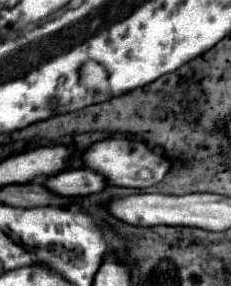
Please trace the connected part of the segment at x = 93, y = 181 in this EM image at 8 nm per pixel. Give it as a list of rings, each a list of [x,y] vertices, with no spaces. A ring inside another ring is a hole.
[[[73,169],[73,171],[63,171],[61,175],[55,175],[45,181],[45,187],[67,197],[83,197],[101,191],[107,185],[107,179],[93,171],[93,169]]]

